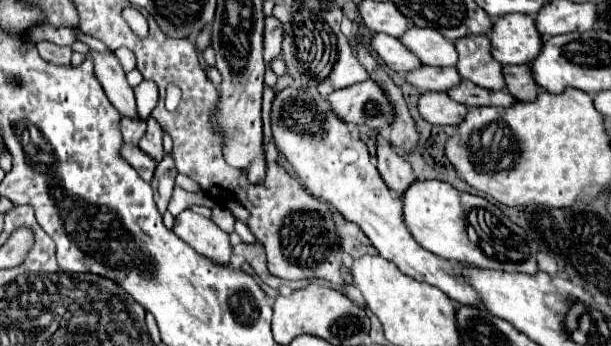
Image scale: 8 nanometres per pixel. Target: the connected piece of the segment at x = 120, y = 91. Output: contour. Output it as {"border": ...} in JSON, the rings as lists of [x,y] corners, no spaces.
{"border":[[[88,51],[88,55],[94,61],[96,79],[100,81],[100,85],[102,85],[106,97],[110,99],[110,103],[124,117],[138,119],[136,103],[134,103],[134,91],[128,85],[126,73],[124,73],[120,61],[116,59],[116,55],[114,53],[96,53],[96,51]]]}

